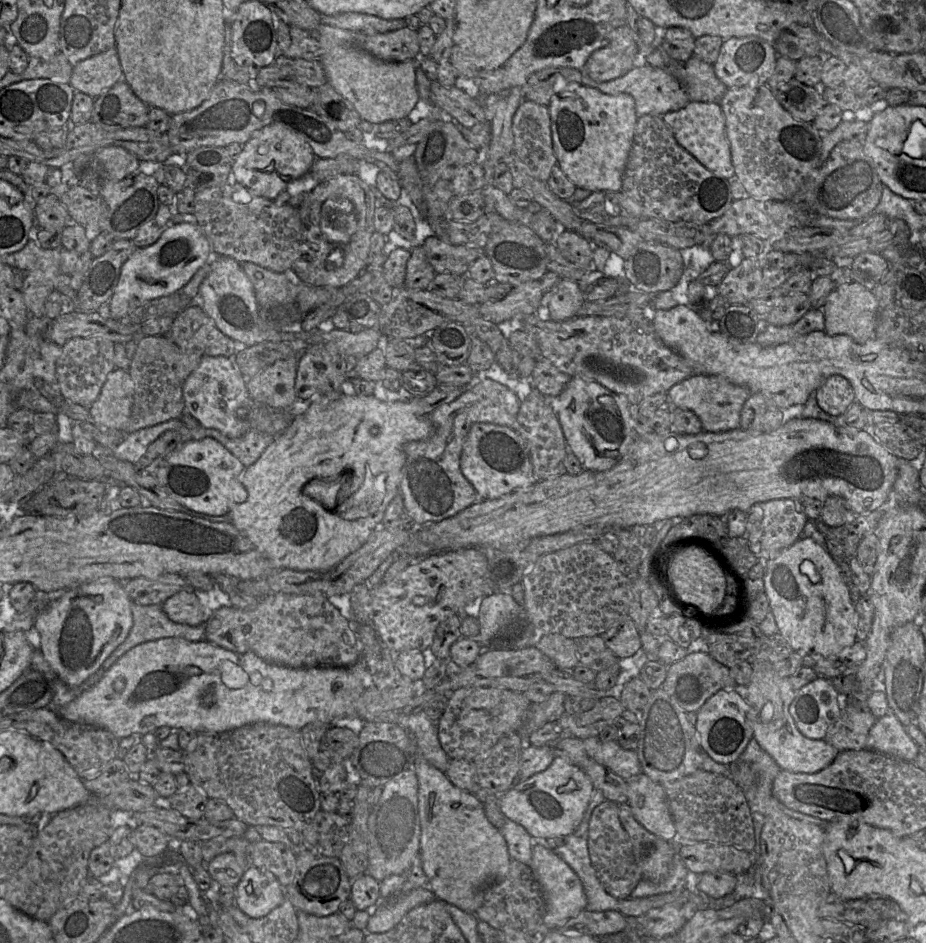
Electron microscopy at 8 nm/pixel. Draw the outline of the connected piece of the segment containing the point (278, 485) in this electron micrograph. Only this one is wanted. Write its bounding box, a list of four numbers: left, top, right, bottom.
[227,393,434,570]

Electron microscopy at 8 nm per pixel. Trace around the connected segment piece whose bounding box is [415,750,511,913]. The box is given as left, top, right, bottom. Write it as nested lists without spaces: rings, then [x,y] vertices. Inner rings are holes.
[[[419,750],[415,759],[415,772],[419,784],[418,812],[421,825],[419,857],[430,882],[430,889],[442,902],[475,913],[483,902],[486,886],[506,875],[509,870],[511,857],[506,840],[500,829],[489,822],[483,803],[472,793],[456,787],[447,775],[432,766]]]

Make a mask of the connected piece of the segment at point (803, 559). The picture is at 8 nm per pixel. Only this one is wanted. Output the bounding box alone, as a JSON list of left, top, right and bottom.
[763,538,858,657]

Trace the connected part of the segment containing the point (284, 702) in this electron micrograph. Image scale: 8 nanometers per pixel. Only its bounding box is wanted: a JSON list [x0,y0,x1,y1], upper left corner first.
[58,638,372,739]

